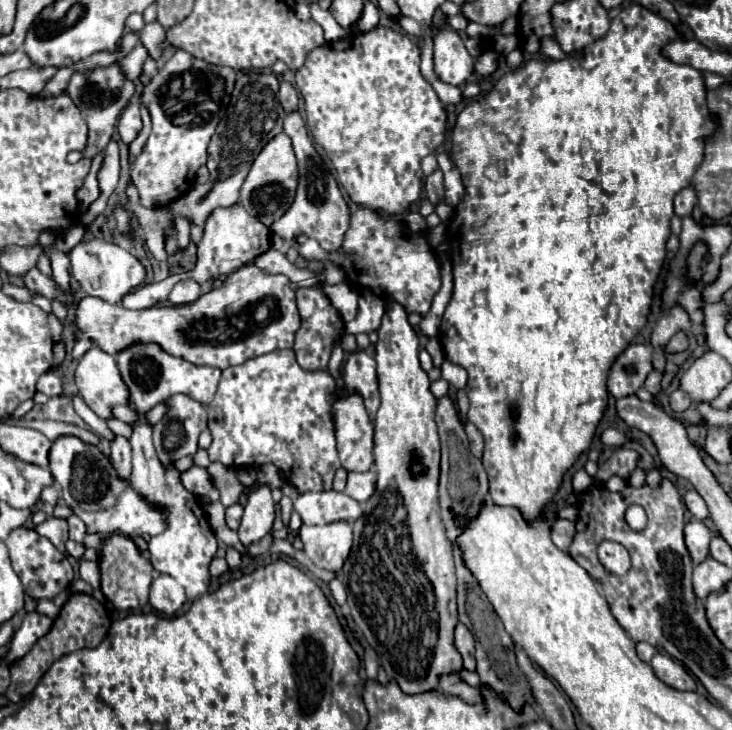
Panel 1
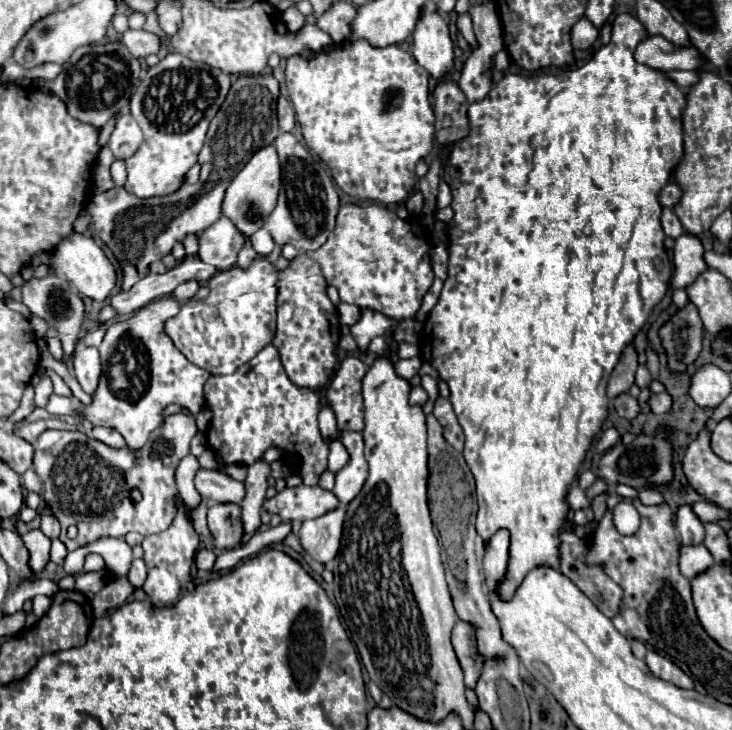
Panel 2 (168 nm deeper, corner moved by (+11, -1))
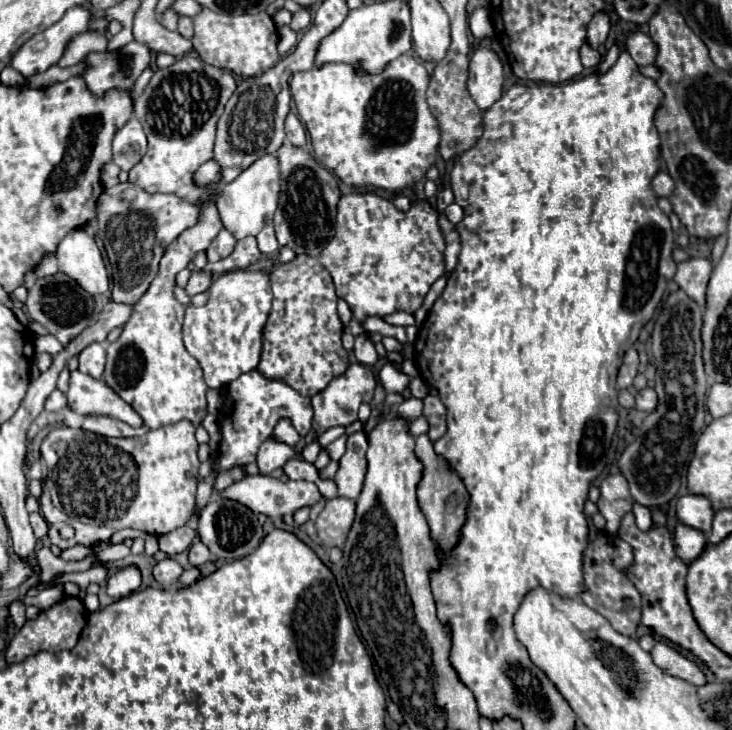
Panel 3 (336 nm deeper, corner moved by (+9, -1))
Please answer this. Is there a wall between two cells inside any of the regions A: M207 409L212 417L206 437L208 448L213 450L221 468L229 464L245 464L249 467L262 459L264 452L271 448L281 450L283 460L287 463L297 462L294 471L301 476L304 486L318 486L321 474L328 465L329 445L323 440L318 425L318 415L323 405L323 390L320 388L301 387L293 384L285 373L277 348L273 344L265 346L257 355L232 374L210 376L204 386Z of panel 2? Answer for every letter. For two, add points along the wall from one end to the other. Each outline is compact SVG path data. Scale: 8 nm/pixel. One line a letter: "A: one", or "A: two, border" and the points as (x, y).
A: one

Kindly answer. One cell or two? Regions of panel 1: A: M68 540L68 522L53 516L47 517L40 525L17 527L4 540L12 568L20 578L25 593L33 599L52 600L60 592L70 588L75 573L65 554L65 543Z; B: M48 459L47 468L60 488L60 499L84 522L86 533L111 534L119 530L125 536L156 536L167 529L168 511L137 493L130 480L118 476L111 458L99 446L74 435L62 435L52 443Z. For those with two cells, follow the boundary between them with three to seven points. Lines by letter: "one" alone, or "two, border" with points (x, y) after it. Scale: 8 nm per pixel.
A: two, border (32, 526), (37, 534), (46, 538), (58, 550), (64, 553)
B: one

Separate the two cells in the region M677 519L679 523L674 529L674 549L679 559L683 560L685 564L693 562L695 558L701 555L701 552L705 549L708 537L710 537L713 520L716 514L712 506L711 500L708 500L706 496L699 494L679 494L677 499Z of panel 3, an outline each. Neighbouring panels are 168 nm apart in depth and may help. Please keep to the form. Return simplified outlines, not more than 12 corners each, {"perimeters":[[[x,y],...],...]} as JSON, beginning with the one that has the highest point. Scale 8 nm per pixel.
{"perimeters":[[[679,494],[680,522],[710,537],[716,514],[711,500]],[[679,521],[674,549],[685,564],[705,549],[708,539],[700,530]]]}

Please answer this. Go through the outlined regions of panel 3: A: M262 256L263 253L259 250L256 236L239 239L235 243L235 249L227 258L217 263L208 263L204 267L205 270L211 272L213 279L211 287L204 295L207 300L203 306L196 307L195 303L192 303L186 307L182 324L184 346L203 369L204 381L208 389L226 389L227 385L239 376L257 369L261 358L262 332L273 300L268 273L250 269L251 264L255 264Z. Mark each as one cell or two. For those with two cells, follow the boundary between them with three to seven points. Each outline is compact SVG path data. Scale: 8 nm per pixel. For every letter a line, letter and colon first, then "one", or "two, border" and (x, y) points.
A: two, border (249, 269), (232, 269), (213, 276)

